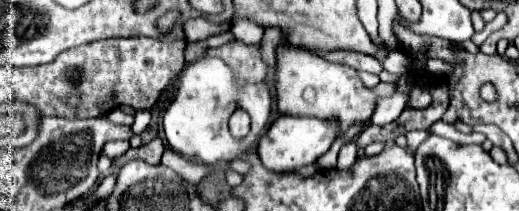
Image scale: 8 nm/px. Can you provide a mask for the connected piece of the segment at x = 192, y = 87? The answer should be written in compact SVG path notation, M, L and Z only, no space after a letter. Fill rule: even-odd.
M200 58L194 64L186 64L180 74L178 92L164 114L164 134L168 146L188 158L196 158L202 164L214 164L218 160L234 160L240 150L254 144L266 130L272 114L272 94L264 82L238 86L232 70L220 58ZM236 108L244 108L252 118L250 136L236 142L228 132L228 118Z

